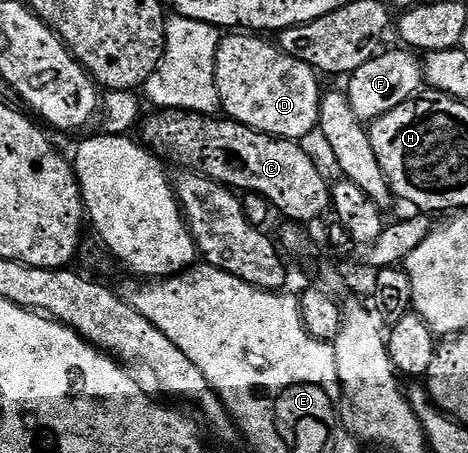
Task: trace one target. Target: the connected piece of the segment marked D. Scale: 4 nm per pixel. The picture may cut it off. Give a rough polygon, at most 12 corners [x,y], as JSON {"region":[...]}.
{"region":[[256,33],[216,50],[223,114],[304,141],[321,80]]}

